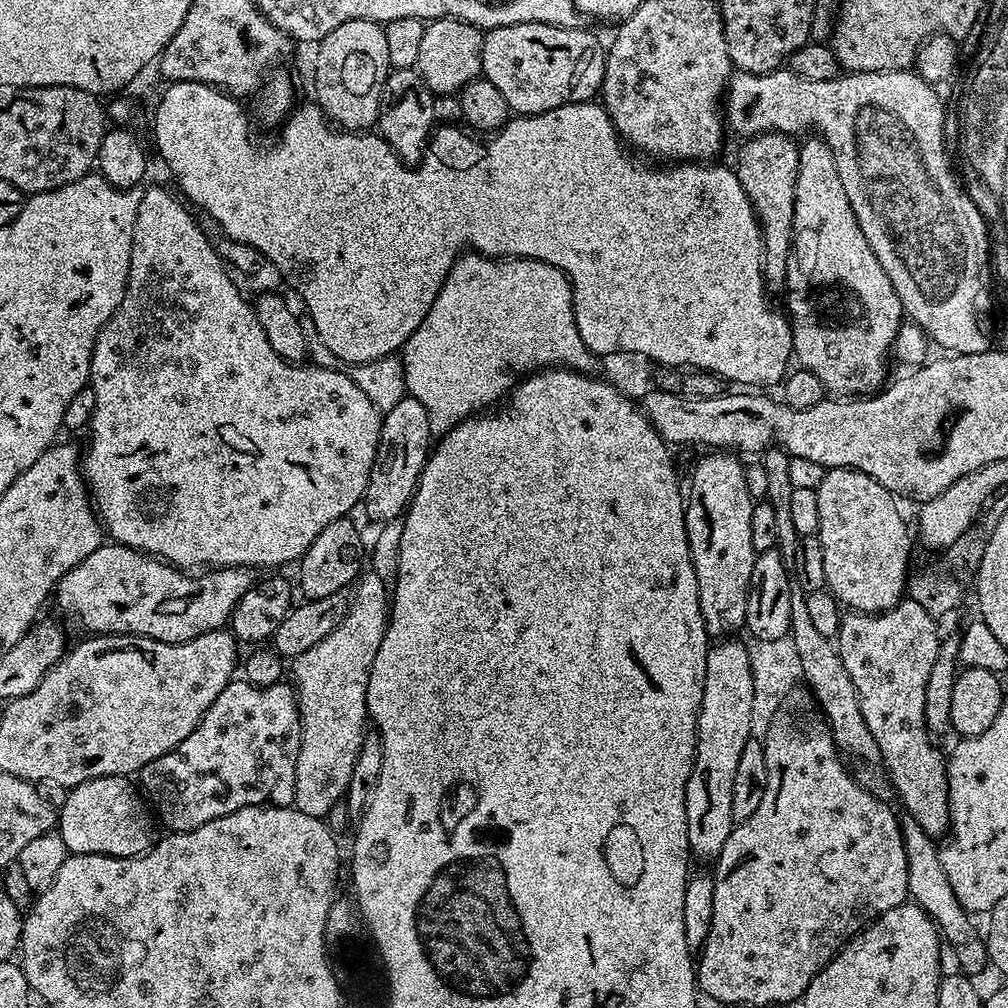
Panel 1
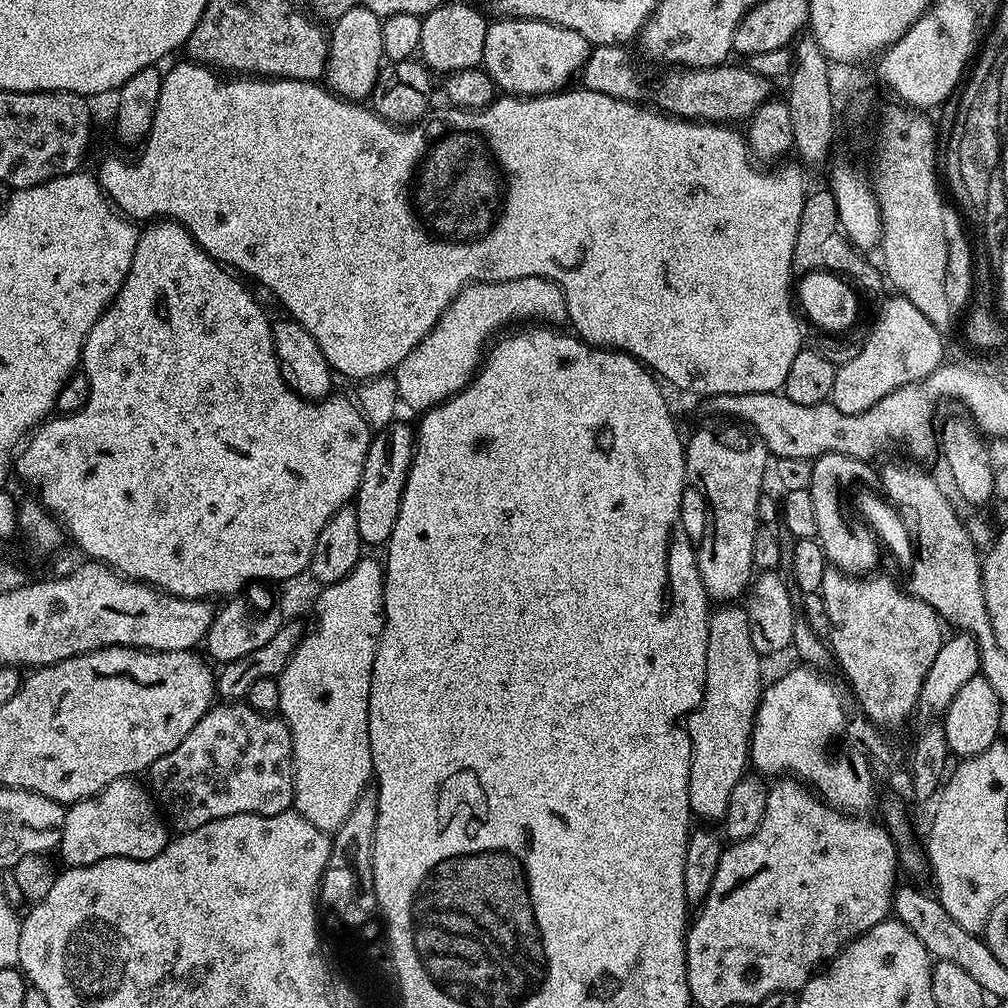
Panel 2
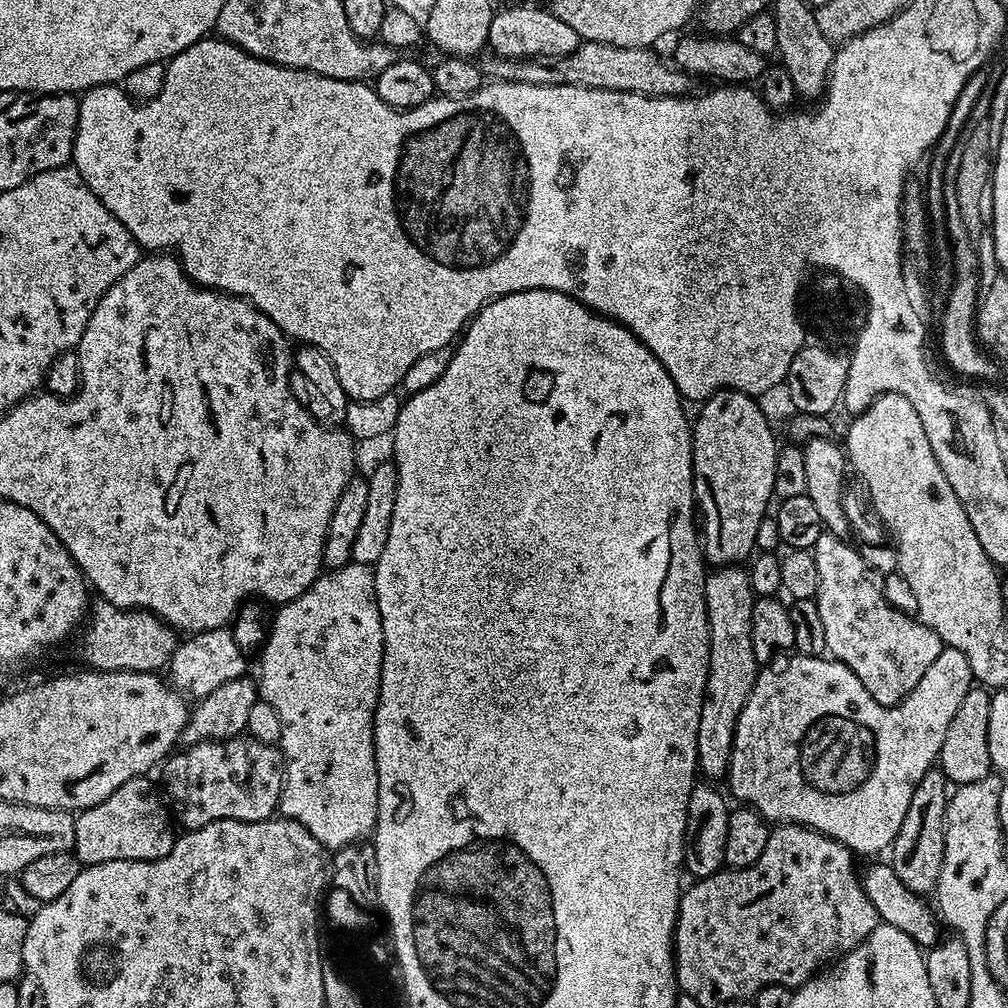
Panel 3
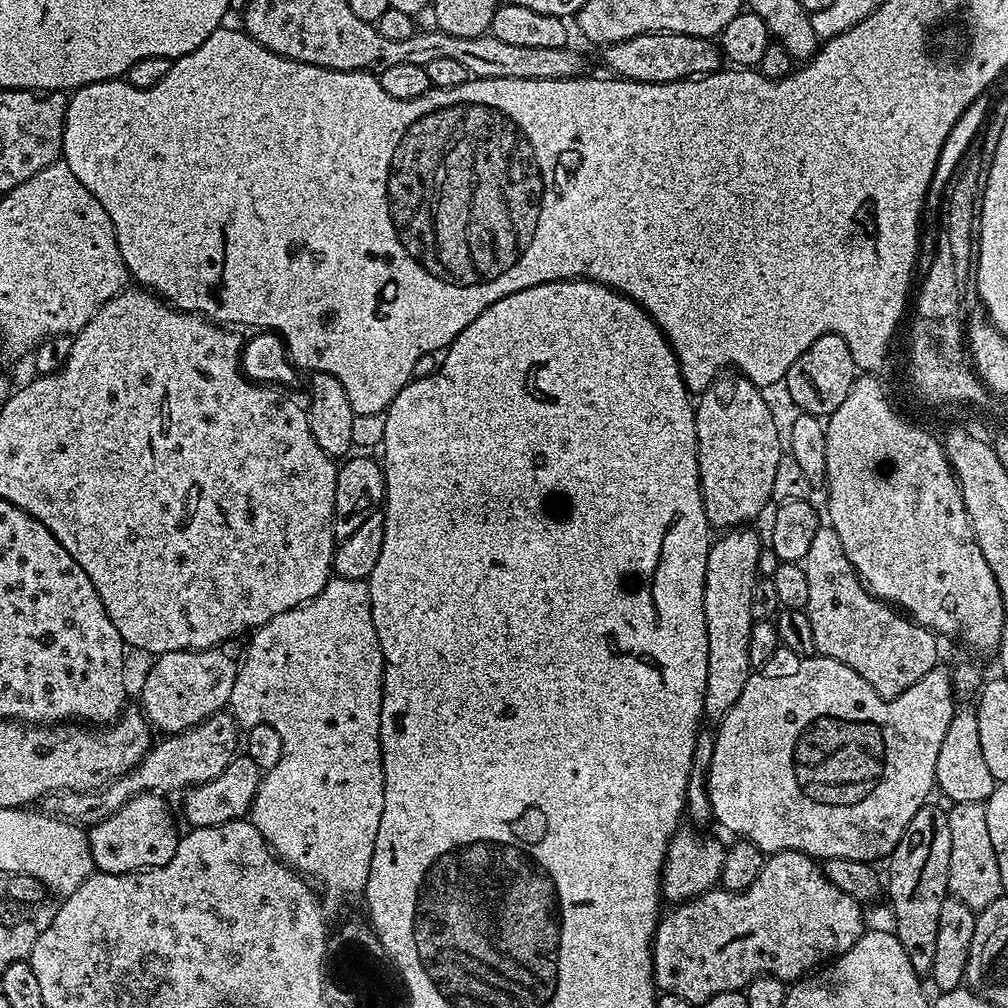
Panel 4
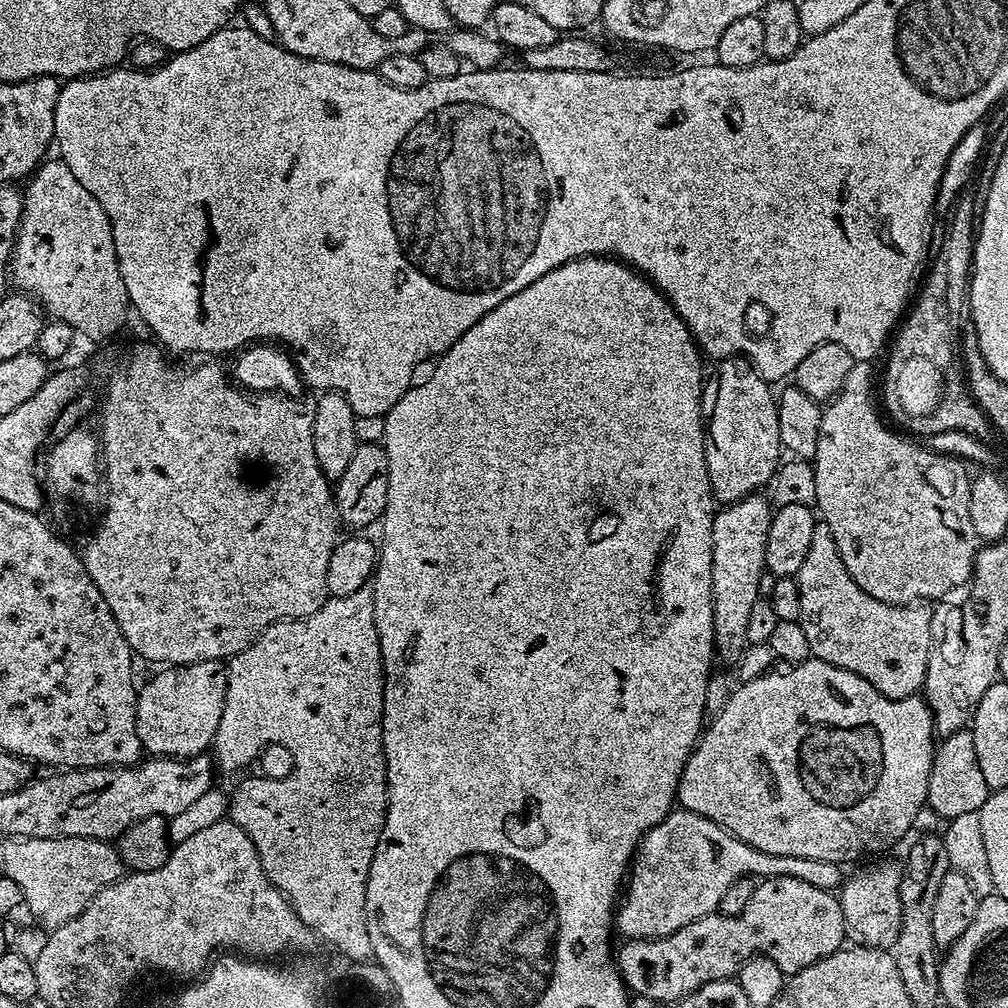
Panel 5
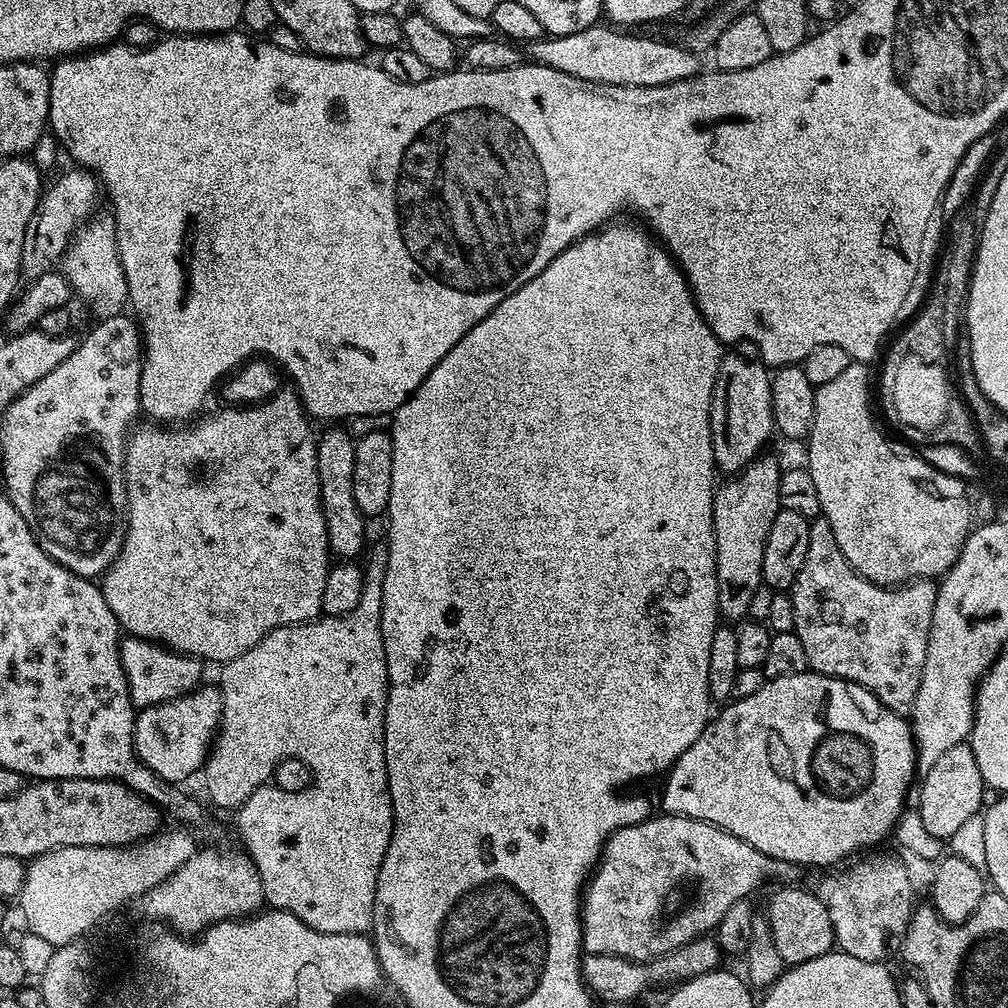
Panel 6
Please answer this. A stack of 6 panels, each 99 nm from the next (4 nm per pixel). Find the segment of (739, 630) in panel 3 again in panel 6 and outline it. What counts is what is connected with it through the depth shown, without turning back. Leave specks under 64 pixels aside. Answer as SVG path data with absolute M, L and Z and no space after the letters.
M768 455L757 456L741 472L729 475L725 479L728 481L717 487L712 498L718 606L721 617L728 622L740 622L749 615L751 599L762 583L762 550L766 546L766 534L770 534L770 526L781 510L778 486L782 464Z

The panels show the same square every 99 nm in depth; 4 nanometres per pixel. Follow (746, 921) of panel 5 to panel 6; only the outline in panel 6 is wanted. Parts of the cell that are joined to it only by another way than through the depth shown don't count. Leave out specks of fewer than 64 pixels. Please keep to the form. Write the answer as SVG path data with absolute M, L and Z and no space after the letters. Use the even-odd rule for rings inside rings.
M780 886L768 900L768 916L766 922L772 931L774 946L778 946L778 954L782 954L785 965L810 962L810 958L818 958L822 954L833 951L836 943L834 926L831 925L827 903L820 900L812 892L800 886ZM701 938L686 942L681 948L675 948L665 956L643 962L604 954L588 954L580 961L580 977L597 1001L627 1005L630 1000L638 999L647 988L656 988L659 984L676 986L685 980L693 980L695 976L715 972L721 967L720 959L722 953L715 939Z

